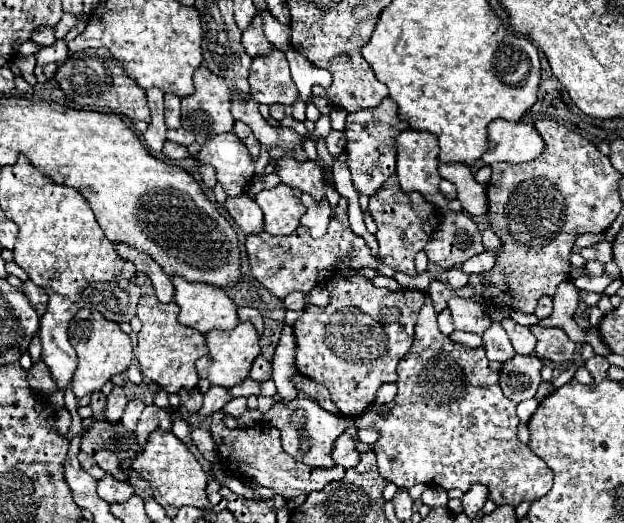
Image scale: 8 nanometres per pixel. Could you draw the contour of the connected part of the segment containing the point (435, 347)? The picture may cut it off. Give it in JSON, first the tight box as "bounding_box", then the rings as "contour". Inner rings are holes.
{"bounding_box":[354,299,552,507],"contour":[[[430,299],[422,305],[414,329],[414,345],[406,353],[406,357],[398,363],[398,393],[394,397],[396,407],[382,415],[376,409],[366,409],[358,419],[354,419],[356,427],[374,427],[380,437],[374,443],[374,453],[378,457],[378,471],[384,479],[390,479],[398,487],[412,487],[418,483],[438,485],[442,489],[460,489],[468,491],[472,483],[482,483],[490,491],[490,499],[496,505],[512,505],[516,507],[520,501],[532,501],[546,495],[552,487],[552,471],[546,467],[542,459],[538,459],[528,445],[524,445],[518,435],[518,415],[516,403],[510,401],[500,385],[498,373],[502,363],[494,363],[486,359],[484,347],[466,347],[462,343],[454,343],[448,335],[440,333],[436,325],[436,311]]]}

